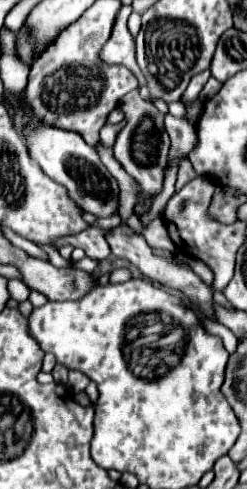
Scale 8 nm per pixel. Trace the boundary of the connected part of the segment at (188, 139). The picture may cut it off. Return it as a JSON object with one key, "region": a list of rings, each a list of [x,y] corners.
{"region":[[[170,113],[166,115],[166,131],[170,135],[172,141],[172,149],[170,149],[170,159],[180,155],[188,155],[188,151],[194,147],[196,143],[196,129],[178,117],[172,117]]]}

